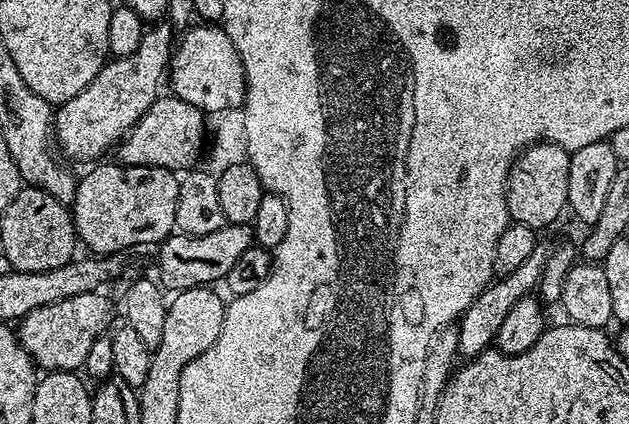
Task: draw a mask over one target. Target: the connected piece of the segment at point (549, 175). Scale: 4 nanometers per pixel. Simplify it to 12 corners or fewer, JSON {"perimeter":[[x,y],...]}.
{"perimeter":[[548,141],[509,168],[510,218],[542,231],[569,204],[570,150]]}

